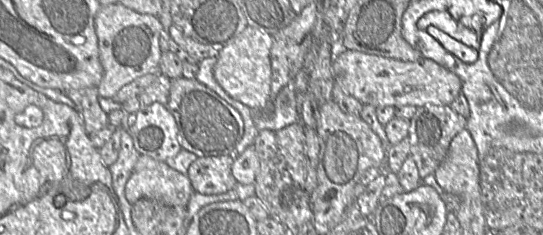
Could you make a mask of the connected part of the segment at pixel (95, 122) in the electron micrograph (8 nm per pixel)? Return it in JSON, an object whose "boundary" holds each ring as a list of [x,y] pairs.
{"boundary":[[[97,87],[70,90],[64,94],[74,103],[89,136],[108,124],[108,113],[100,107]]]}

